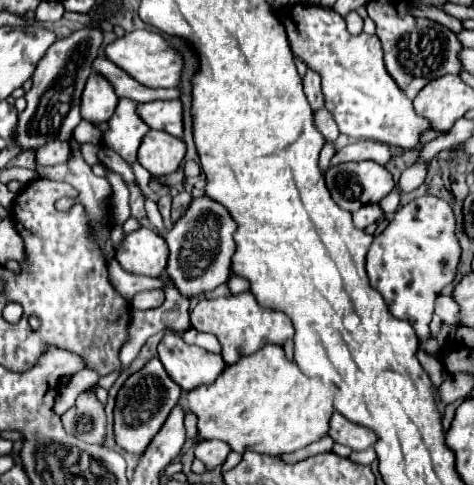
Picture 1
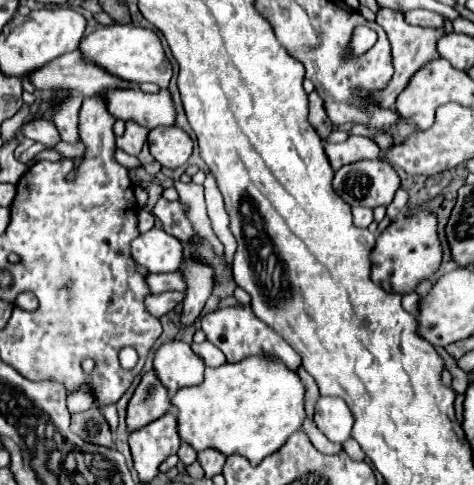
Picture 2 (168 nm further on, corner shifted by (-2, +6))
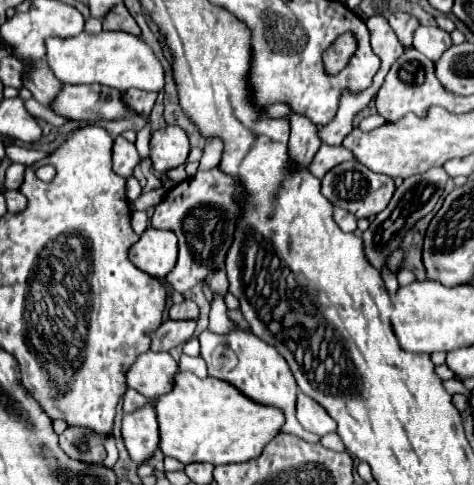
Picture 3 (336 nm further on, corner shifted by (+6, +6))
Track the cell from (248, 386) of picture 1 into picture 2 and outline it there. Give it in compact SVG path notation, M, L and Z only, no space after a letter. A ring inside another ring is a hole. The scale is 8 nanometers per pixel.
M252 355L238 363L208 367L204 373L204 381L200 385L184 387L172 397L172 411L178 417L178 431L182 441L188 441L196 451L214 447L224 455L236 453L250 459L252 465L258 465L264 457L276 453L292 433L302 429L302 423L306 419L304 399L306 387L292 369L288 369L274 355Z

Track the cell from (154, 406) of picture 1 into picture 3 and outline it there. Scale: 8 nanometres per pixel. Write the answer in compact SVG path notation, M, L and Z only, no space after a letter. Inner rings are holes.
M126 389L124 393L124 413L130 413L130 411L136 411L140 409L142 405L146 405L150 399L146 399L144 395L136 393L134 389Z

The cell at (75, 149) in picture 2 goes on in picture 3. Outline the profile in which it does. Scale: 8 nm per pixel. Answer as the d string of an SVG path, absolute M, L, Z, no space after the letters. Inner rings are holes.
M4 143L4 149L6 149L6 157L8 157L12 163L22 163L22 165L38 163L38 161L44 159L44 155L46 155L46 153L42 153L42 151L18 147L18 145L14 145L14 143Z

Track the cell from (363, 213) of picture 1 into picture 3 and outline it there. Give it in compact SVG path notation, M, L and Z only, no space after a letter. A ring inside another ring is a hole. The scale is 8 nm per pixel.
M334 209L334 221L342 231L354 231L356 219L350 213L344 213L344 209Z

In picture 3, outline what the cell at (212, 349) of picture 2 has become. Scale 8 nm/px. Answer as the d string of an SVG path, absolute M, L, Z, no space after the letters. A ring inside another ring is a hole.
M182 355L178 367L180 367L180 371L190 371L190 373L198 375L200 379L206 377L206 365L204 365L204 359L202 359L202 357L188 357L188 355Z

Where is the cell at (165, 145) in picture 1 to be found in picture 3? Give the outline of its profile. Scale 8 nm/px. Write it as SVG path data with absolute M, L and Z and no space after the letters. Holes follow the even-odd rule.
M178 125L162 127L150 137L150 161L158 173L166 173L178 165L184 165L188 153L188 137Z

